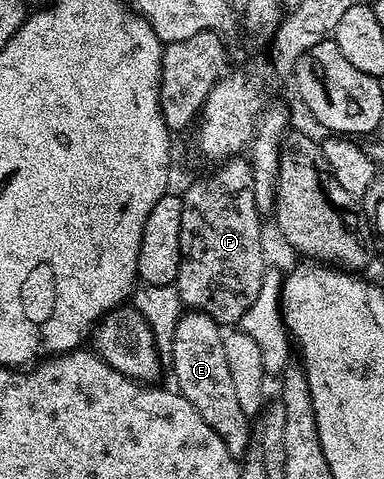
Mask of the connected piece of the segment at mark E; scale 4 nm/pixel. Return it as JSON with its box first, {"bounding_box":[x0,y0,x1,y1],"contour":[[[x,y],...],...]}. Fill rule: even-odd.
{"bounding_box":[173,310,250,456],"contour":[[[186,310],[175,326],[173,346],[173,375],[177,378],[176,390],[195,405],[199,417],[219,433],[223,445],[232,455],[244,456],[250,450],[249,423],[250,416],[239,409],[239,400],[235,394],[235,384],[227,370],[227,357],[223,353],[223,341],[226,332],[222,324],[215,322],[201,311]]]}

